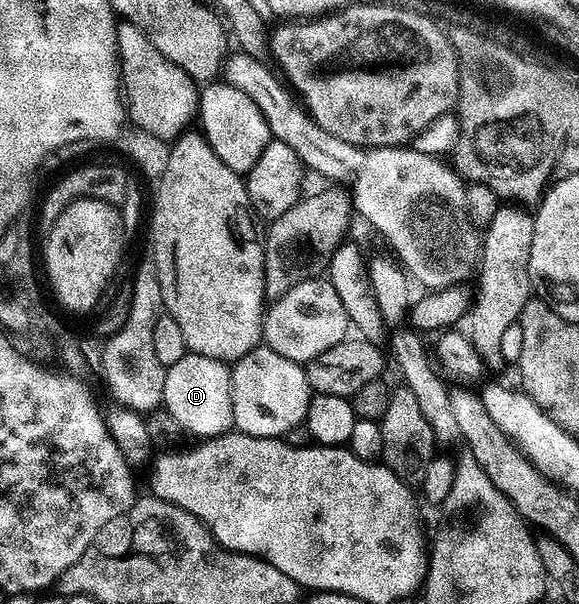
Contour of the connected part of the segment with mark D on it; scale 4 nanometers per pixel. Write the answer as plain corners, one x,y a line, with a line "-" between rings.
188,352
177,363
166,366
162,408
177,419
177,423
188,434
196,433
196,438
210,439
222,437
232,432
233,399
231,398
231,369
217,359

